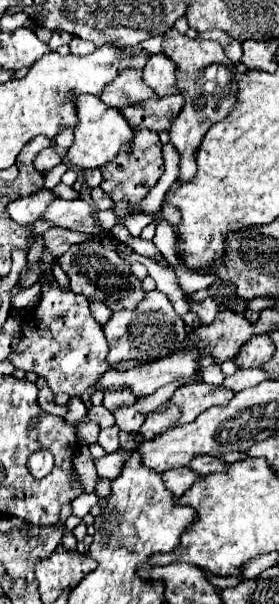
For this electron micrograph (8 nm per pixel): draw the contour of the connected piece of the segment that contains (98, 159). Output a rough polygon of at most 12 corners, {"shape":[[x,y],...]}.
{"shape":[[78,97],[68,159],[100,169],[132,143],[126,117]]}

